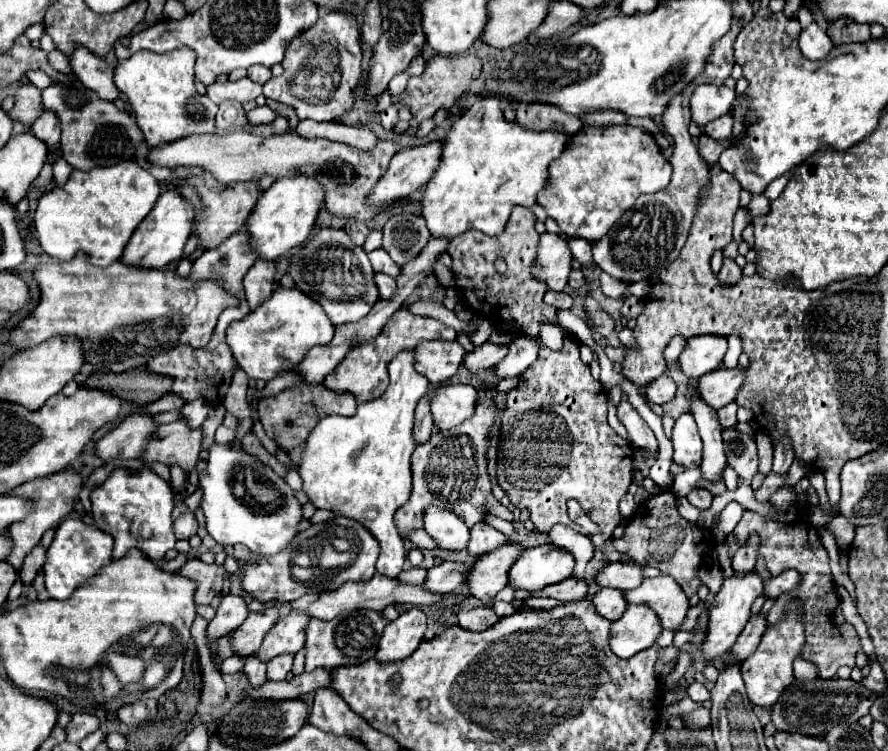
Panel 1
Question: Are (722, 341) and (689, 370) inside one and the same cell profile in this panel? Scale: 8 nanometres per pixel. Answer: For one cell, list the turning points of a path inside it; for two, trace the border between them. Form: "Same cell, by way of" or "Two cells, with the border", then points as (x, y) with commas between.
Same cell, by way of (698, 356)

